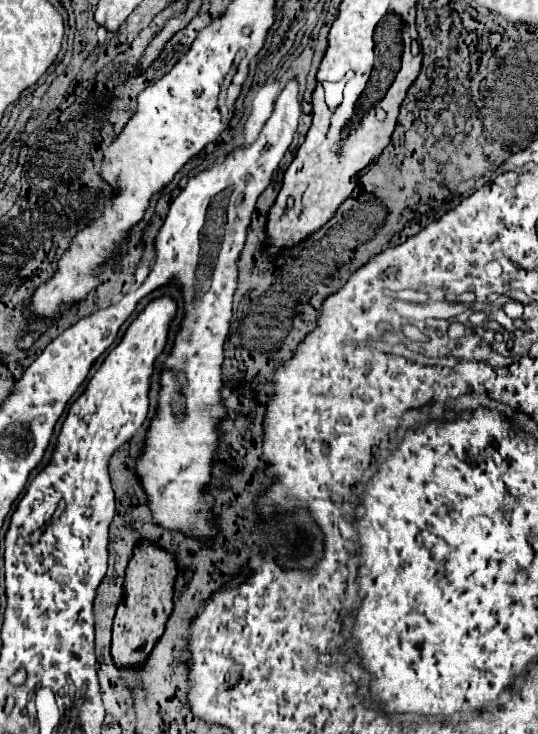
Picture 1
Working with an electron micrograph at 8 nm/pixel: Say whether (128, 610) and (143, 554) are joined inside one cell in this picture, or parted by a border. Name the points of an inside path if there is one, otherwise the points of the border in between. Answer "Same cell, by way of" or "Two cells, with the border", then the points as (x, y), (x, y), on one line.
Same cell, by way of (129, 611)

